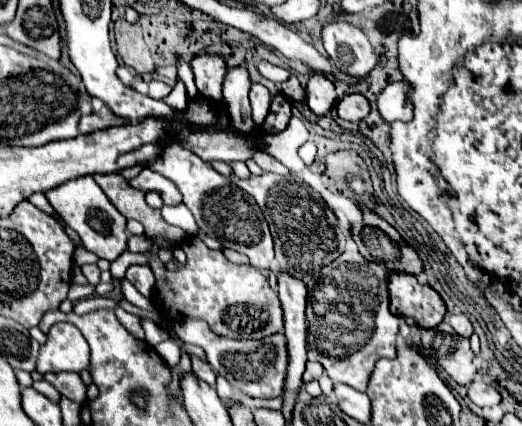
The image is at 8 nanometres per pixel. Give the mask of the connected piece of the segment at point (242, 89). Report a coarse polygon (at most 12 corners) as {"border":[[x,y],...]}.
{"border":[[243,66],[225,74],[223,102],[231,128],[249,136],[251,80]]}

